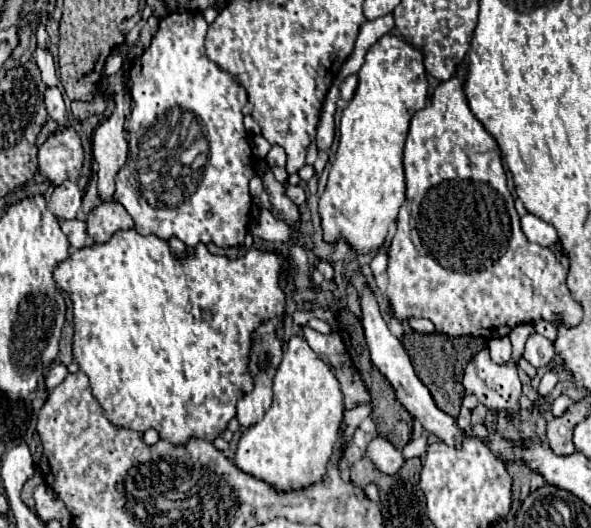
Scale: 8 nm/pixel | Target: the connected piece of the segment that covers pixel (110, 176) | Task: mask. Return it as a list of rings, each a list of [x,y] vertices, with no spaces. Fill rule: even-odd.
[[[128,95],[115,97],[113,115],[100,123],[93,133],[93,159],[99,165],[97,191],[101,201],[111,201],[115,193],[115,175],[127,159],[127,139],[125,139],[125,112],[131,111]]]

